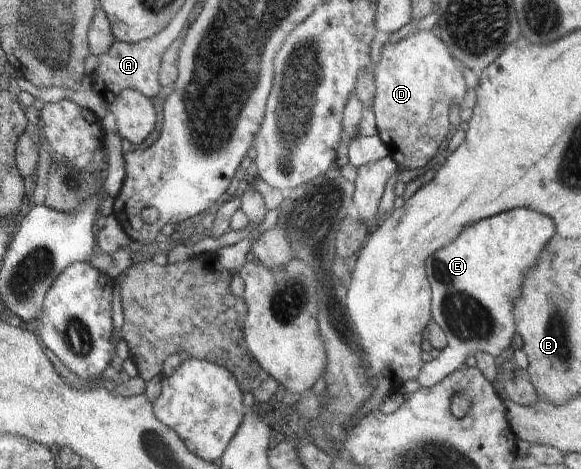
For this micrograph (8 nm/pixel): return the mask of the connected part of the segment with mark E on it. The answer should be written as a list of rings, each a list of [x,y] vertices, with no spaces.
[[[514,208],[488,218],[479,220],[471,226],[465,226],[463,232],[445,248],[433,252],[425,260],[425,274],[431,284],[431,316],[441,330],[445,332],[447,347],[440,350],[430,363],[424,363],[415,381],[421,387],[435,386],[451,372],[465,365],[469,356],[490,354],[499,357],[508,348],[516,346],[515,320],[513,320],[513,300],[521,296],[521,286],[529,270],[537,268],[539,256],[542,256],[545,246],[555,236],[555,222],[544,214],[539,214],[531,208]]]

